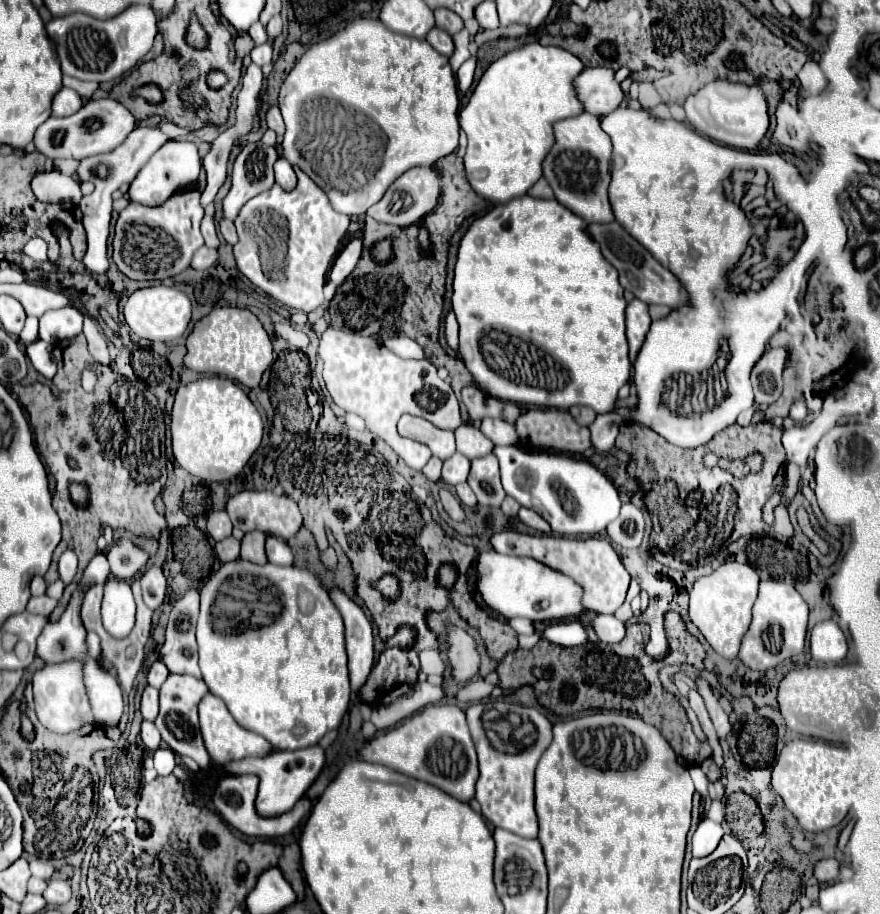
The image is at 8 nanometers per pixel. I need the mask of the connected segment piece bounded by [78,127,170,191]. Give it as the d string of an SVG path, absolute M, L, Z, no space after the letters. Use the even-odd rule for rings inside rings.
M136 127L136 129L126 137L126 141L124 141L120 147L116 147L114 151L82 159L82 161L80 161L80 169L78 169L78 177L80 177L80 181L92 181L96 187L102 187L102 191L116 191L116 189L120 189L124 183L130 185L130 183L134 181L134 175L138 175L138 171L146 165L146 161L148 161L164 143L168 143L168 141L170 141L170 137L164 135L160 129L154 129L154 127ZM100 165L106 167L106 175L104 175L104 177L100 177L100 175L96 173Z

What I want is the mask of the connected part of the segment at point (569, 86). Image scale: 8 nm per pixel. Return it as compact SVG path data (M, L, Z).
M528 43L526 47L500 57L484 71L468 105L460 113L460 127L468 135L468 149L464 155L466 177L480 197L490 203L506 203L526 195L526 191L542 177L542 159L546 159L550 147L554 147L554 123L584 111L582 101L576 99L574 87L574 79L582 73L582 67L582 61L562 47Z

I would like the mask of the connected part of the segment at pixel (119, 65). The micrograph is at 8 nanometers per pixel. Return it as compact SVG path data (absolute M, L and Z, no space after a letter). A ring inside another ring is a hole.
M132 5L118 17L112 17L106 21L100 21L82 13L58 17L46 25L46 31L56 45L64 75L70 75L82 81L102 83L102 81L112 81L124 75L152 49L154 37L158 33L156 23L158 19L152 7Z

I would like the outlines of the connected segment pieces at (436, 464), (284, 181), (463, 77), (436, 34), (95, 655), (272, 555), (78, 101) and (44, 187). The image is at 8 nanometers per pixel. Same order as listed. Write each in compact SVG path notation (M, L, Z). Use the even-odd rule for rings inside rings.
M432 457L432 459L426 463L426 467L422 469L422 473L424 473L428 479L432 479L432 481L440 481L440 469L442 469L442 461L440 461L438 457Z
M278 159L274 163L274 173L276 173L276 183L284 189L284 191L292 191L296 187L296 173L292 169L290 163L286 163L286 159Z
M472 55L472 57L470 57L468 61L464 61L464 63L460 65L460 69L456 71L456 79L458 79L458 89L460 89L460 91L468 91L468 87L472 85L476 63L478 63L478 55Z
M438 27L430 29L430 33L428 33L426 41L428 41L428 43L430 43L430 45L432 45L438 53L442 53L442 55L446 55L446 57L450 57L450 55L454 53L454 43L452 43L452 37L450 37L446 31L438 29Z
M94 633L86 637L86 655L88 655L90 659L94 659L94 661L100 659L100 639L98 639L98 635L94 635Z
M268 537L266 539L266 557L268 557L268 563L274 563L274 565L288 565L288 567L294 565L294 553L284 539Z
M64 87L56 93L54 103L52 103L52 115L54 117L66 117L72 115L74 111L82 109L82 97L78 93L74 93L72 89Z
M62 173L36 175L32 181L32 191L40 201L46 201L46 203L72 201L76 205L82 199L80 183L74 177L66 177Z

